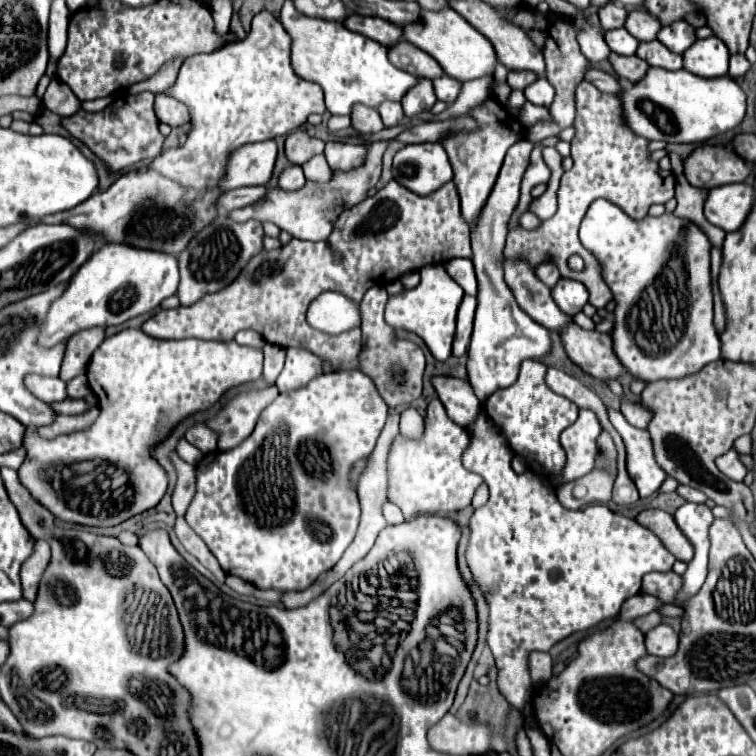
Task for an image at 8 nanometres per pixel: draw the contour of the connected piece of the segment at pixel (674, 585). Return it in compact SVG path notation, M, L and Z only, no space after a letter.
M650 572L644 576L642 592L658 596L662 602L670 604L676 598L676 592L680 590L682 578L676 572Z

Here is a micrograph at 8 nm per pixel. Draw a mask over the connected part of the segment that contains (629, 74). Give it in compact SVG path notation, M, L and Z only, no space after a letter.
M610 54L610 62L620 78L626 78L628 82L636 84L644 78L648 72L648 64L642 62L638 56L620 56L620 54Z

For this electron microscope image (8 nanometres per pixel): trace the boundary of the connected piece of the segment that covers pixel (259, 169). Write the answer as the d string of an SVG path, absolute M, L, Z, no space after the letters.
M264 140L246 144L244 148L238 148L228 162L228 172L220 184L220 188L232 190L240 186L260 186L268 184L274 172L276 164L276 142Z

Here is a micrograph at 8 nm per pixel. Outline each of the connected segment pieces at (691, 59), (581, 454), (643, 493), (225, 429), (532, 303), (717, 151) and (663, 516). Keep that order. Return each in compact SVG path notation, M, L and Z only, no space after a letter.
M716 36L696 40L682 56L684 56L684 68L702 78L716 78L728 72L730 52L726 44Z
M580 408L580 418L574 422L574 426L566 428L560 436L560 444L564 446L568 454L566 470L562 474L564 482L576 480L592 470L594 456L596 456L596 438L600 434L602 426L598 422L598 416L594 410Z
M608 410L610 412L610 422L622 436L626 444L626 464L628 464L628 474L638 486L640 498L648 498L656 494L666 480L666 472L658 466L654 458L654 446L650 444L650 434L646 430L638 430L626 422L626 418L618 410Z
M262 388L234 396L222 412L208 422L218 432L218 450L230 450L250 436L262 410L278 396L278 390Z
M504 260L504 280L512 290L518 306L538 324L560 332L572 322L572 316L566 316L554 302L550 288L542 284L534 270L520 260Z
M702 146L684 160L684 176L692 186L710 190L724 184L748 182L752 168L734 150Z
M644 510L636 518L640 524L656 532L656 536L662 540L662 544L682 562L690 562L694 558L694 546L690 540L682 534L672 514L664 510Z

